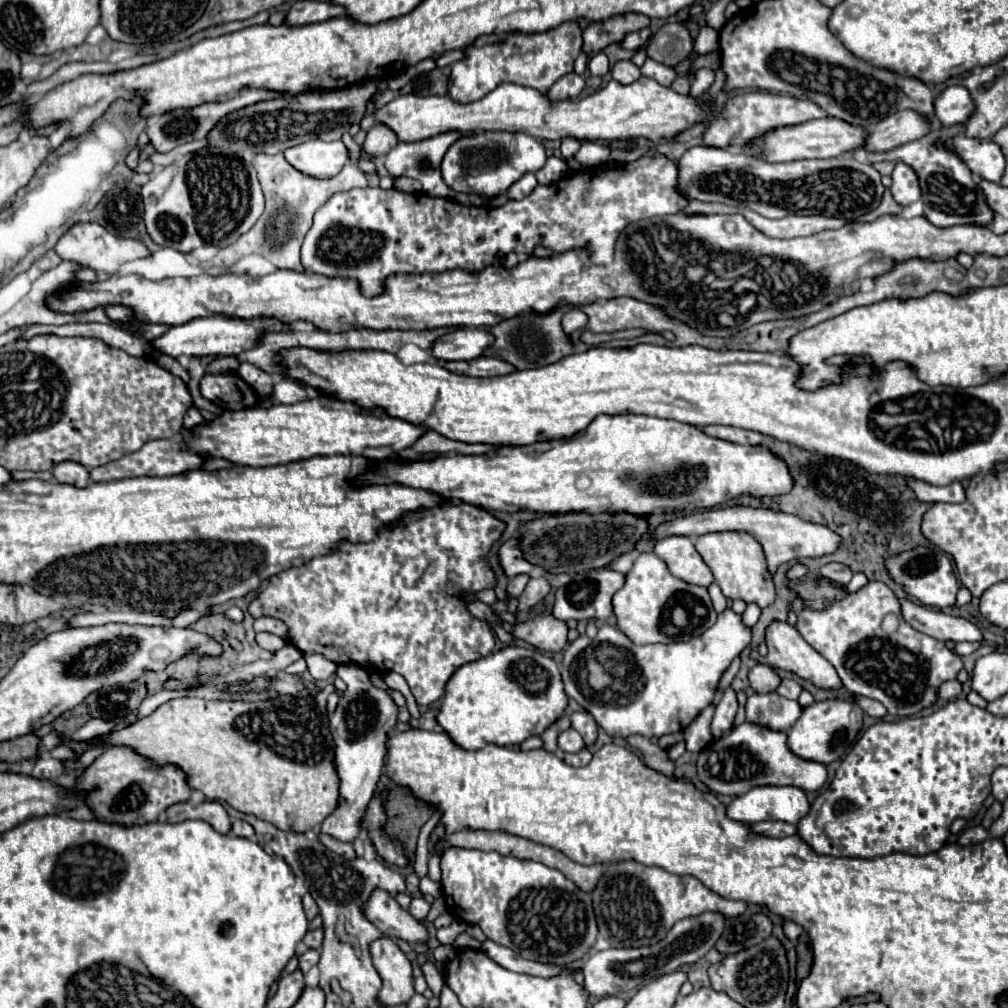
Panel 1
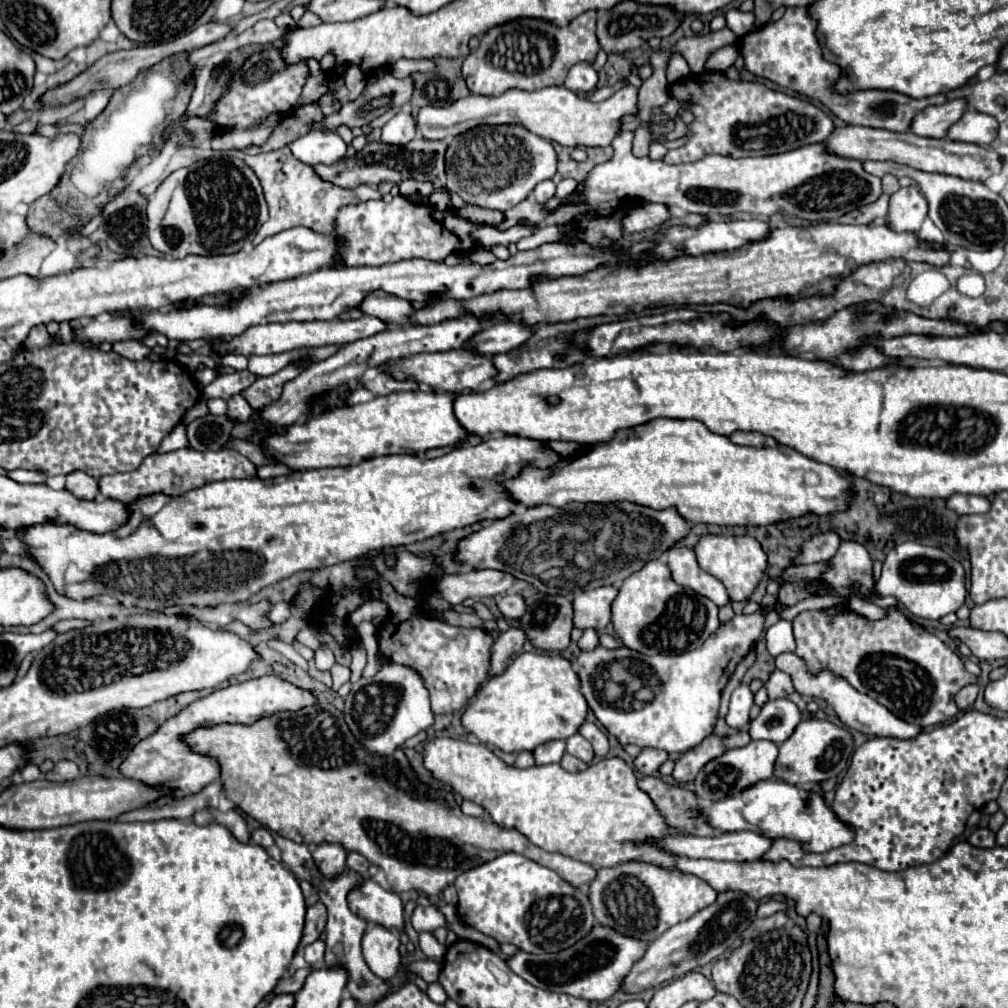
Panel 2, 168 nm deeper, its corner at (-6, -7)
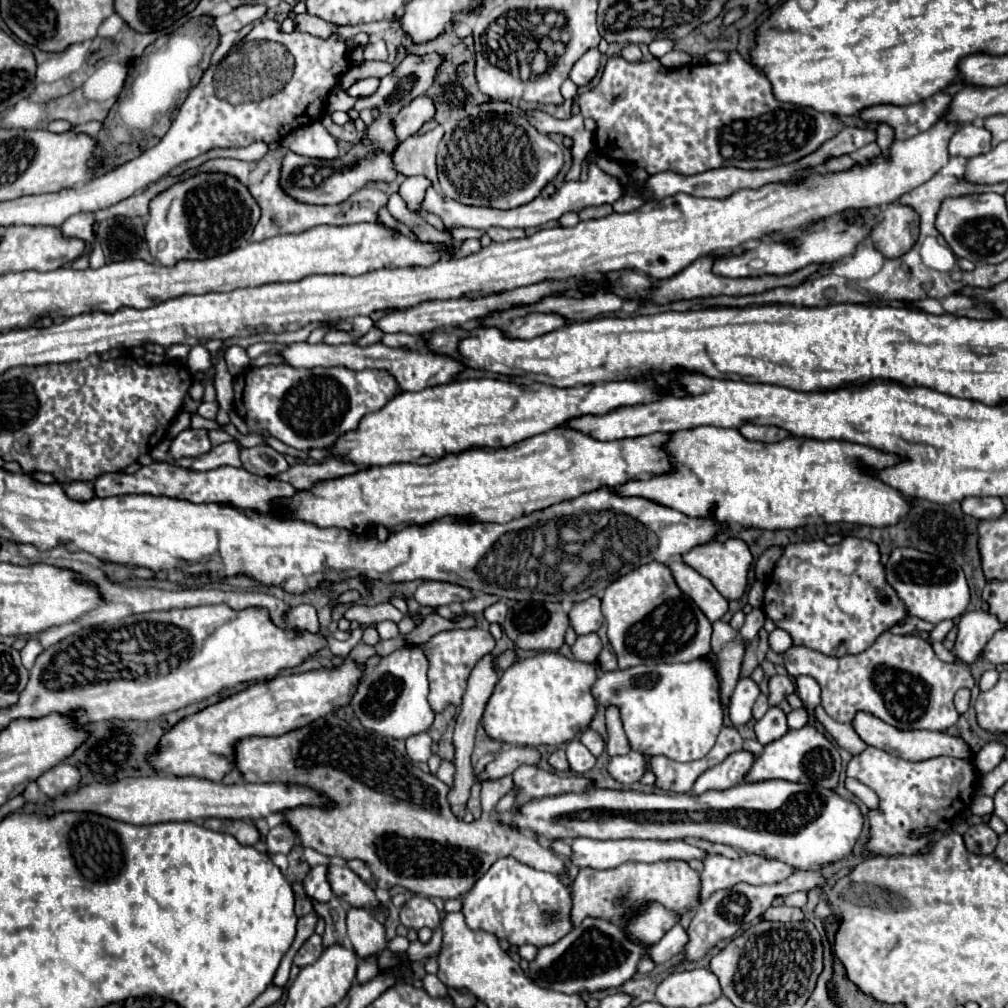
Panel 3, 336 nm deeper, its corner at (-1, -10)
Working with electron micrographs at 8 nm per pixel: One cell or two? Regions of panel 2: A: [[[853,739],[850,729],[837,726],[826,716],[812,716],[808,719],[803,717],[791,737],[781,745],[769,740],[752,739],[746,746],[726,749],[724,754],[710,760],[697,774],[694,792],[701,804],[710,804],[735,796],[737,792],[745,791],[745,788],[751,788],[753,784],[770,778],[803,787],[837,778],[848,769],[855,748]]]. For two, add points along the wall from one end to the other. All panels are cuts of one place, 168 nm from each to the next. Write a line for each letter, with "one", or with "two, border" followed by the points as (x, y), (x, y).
A: two, border (778, 745), (778, 753), (774, 763), (774, 775), (776, 777)

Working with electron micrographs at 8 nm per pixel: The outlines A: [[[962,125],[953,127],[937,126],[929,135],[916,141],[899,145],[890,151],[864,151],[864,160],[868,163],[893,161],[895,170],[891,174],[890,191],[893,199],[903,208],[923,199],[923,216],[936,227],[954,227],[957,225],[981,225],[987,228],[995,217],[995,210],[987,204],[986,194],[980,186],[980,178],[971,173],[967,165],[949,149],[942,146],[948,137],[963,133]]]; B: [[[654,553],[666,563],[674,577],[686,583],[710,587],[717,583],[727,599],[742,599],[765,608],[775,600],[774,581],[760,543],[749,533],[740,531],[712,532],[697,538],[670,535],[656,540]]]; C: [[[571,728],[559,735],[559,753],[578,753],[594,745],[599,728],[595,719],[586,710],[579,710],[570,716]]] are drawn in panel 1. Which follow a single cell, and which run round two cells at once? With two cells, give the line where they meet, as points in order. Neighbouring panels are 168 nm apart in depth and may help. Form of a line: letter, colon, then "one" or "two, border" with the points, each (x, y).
A: two, border (895, 164), (898, 161), (903, 162), (915, 173), (918, 179), (920, 198)
B: two, border (694, 538), (694, 548), (712, 573), (714, 581)
C: two, border (571, 728), (574, 728), (579, 733), (586, 747)

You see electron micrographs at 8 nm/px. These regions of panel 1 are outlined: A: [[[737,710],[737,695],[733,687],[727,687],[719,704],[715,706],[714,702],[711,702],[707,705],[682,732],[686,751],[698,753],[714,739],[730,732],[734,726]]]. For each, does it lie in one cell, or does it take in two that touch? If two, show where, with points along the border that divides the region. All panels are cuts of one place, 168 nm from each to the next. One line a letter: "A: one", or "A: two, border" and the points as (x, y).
A: two, border (716, 706), (710, 722), (710, 731), (715, 738)

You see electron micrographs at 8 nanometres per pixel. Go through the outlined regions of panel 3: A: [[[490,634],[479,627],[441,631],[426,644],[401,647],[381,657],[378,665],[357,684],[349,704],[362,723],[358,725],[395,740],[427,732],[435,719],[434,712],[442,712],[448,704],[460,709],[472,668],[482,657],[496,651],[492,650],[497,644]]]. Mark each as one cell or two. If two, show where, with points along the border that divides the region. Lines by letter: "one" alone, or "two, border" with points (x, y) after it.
A: two, border (422, 645), (428, 661), (426, 672), (428, 695), (426, 699), (433, 712)

